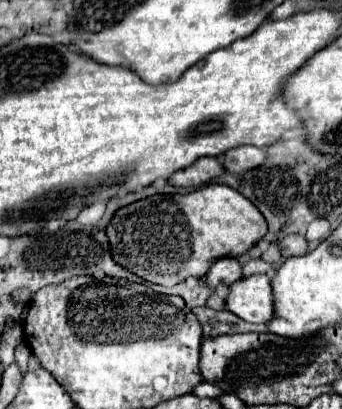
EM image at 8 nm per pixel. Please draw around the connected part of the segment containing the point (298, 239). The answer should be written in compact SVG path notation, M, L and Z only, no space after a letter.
M288 235L284 239L278 241L280 253L282 257L292 257L292 255L304 255L308 251L308 241L304 239L304 235Z

